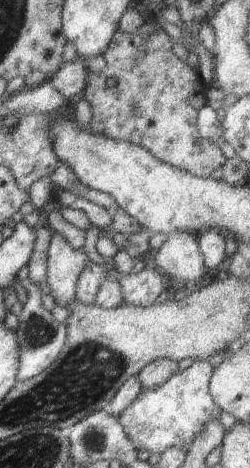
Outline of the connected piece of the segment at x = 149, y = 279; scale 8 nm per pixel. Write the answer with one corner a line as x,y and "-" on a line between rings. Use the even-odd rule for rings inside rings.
151,263
133,275
118,275
117,283
122,287
123,303
134,307
150,307
167,288
166,276

